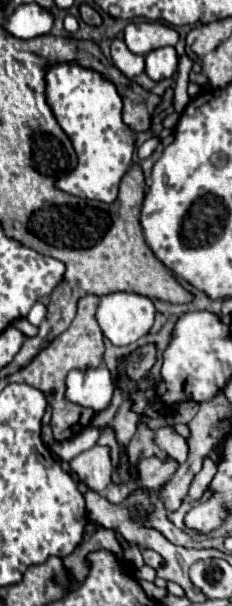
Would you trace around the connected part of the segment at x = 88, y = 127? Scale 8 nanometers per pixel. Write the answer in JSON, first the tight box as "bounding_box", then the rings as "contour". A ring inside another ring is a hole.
{"bounding_box":[47,64,135,204],"contour":[[[59,64],[47,70],[47,102],[77,152],[77,168],[57,182],[67,194],[111,204],[117,198],[119,182],[135,152],[135,132],[121,120],[121,96],[115,86],[93,70],[77,64]]]}

